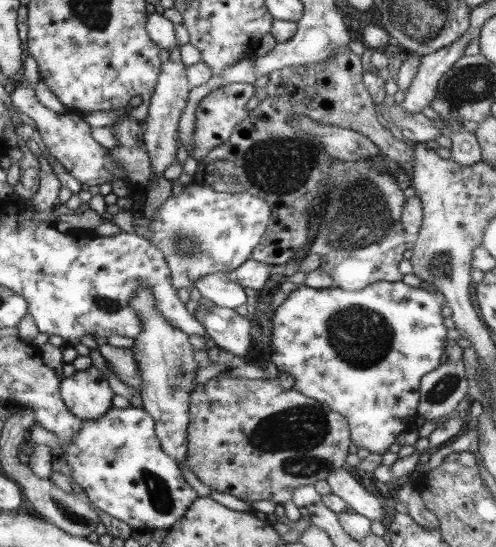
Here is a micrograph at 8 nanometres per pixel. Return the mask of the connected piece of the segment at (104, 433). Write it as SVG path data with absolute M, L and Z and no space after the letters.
M108 408L104 415L95 420L84 420L70 443L62 449L73 482L81 488L89 503L107 516L121 520L134 531L166 530L196 500L196 493L188 486L179 465L173 457L161 450L154 433L154 420L142 408Z

